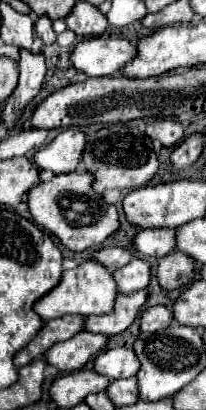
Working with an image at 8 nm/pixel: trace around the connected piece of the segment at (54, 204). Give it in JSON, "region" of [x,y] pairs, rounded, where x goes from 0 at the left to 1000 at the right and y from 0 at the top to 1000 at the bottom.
{"region":[[[403,412],[267,427],[228,446],[180,446],[131,466],[131,505],[170,544],[228,568],[267,573],[335,612],[413,612],[500,593],[578,554],[578,524],[558,500],[519,500],[442,466],[442,427]]]}

